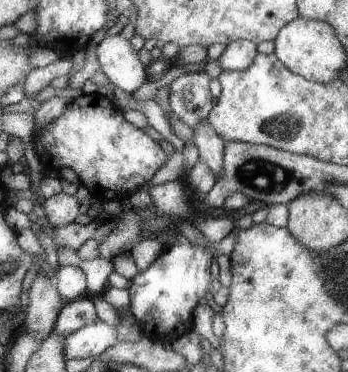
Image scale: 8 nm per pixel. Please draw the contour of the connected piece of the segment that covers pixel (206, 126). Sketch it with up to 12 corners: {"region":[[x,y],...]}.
{"region":[[207,120],[195,128],[195,146],[216,182],[226,178],[226,146]]}

